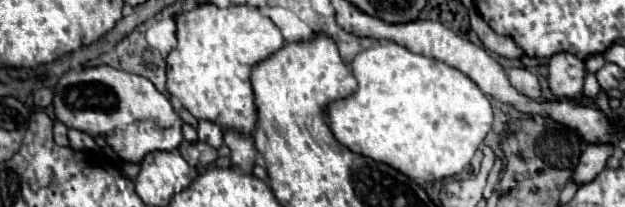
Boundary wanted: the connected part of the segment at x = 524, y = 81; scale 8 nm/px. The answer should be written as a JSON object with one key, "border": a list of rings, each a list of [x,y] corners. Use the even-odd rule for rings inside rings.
{"border":[[[512,68],[510,70],[510,84],[518,92],[522,92],[522,94],[526,94],[530,98],[540,98],[538,78],[532,72],[528,72],[526,68]]]}

